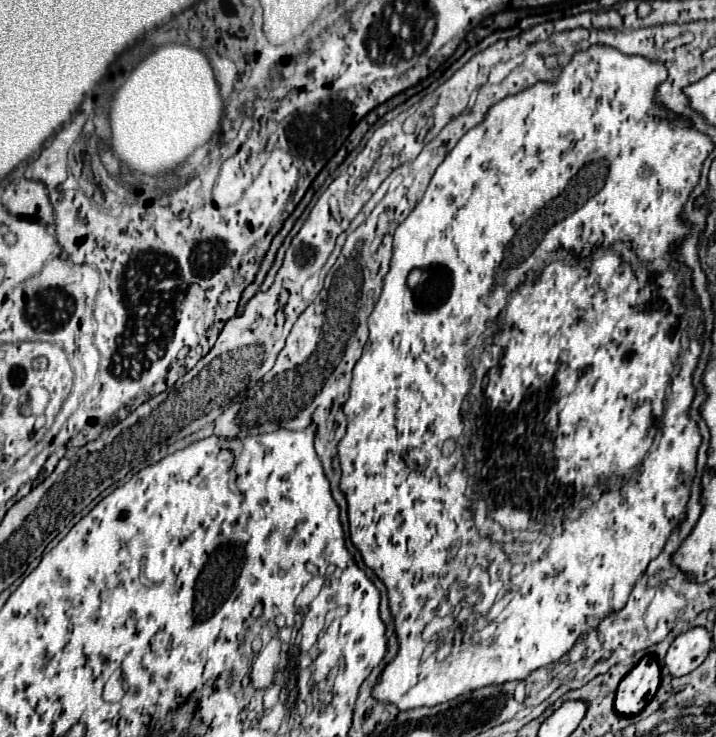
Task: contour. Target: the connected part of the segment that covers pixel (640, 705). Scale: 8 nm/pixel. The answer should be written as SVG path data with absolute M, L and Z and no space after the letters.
M644 655L640 663L620 681L616 693L616 711L620 715L638 715L660 687L662 669L654 655Z

